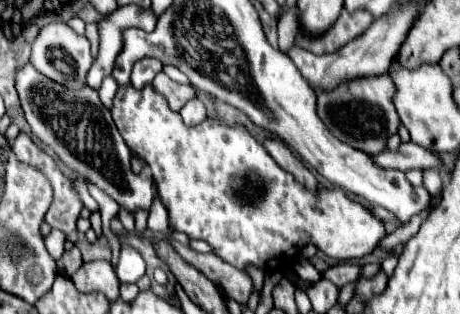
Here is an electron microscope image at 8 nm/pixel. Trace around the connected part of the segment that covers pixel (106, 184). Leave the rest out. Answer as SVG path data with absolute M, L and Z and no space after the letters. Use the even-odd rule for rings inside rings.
M27 65L17 75L17 91L33 133L43 143L47 143L67 167L71 167L83 179L95 183L129 211L151 207L151 201L157 193L153 177L149 169L143 169L139 175L131 171L131 153L127 149L127 143L113 125L113 119L99 101L95 89L85 85L81 91L71 91L43 77L33 65ZM93 109L97 109L99 115L93 113Z

